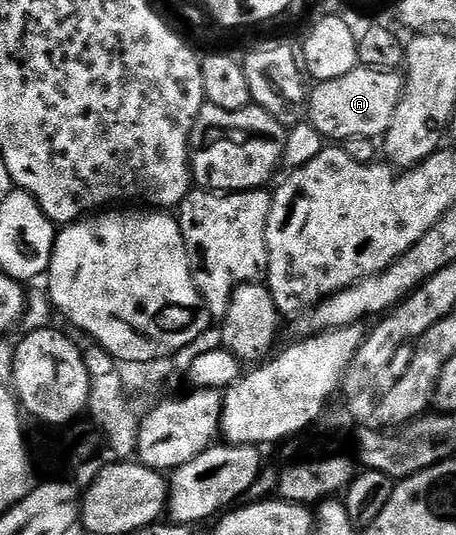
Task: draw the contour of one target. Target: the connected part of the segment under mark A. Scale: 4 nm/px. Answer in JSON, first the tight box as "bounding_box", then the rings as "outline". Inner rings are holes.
{"bounding_box":[306,64,402,140],"outline":[[[357,64],[345,75],[317,81],[309,89],[306,118],[328,140],[343,140],[350,136],[382,136],[394,116],[401,89],[402,78],[399,73],[388,68]]]}

